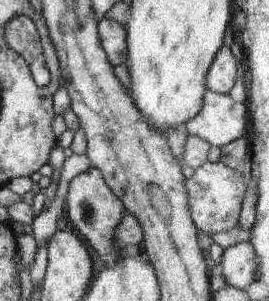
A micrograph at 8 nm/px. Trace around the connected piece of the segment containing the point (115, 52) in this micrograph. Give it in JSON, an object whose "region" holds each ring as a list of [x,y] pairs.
{"region":[[[106,18],[99,21],[97,27],[101,46],[109,63],[113,67],[125,64],[128,57],[126,30],[117,21]]]}

